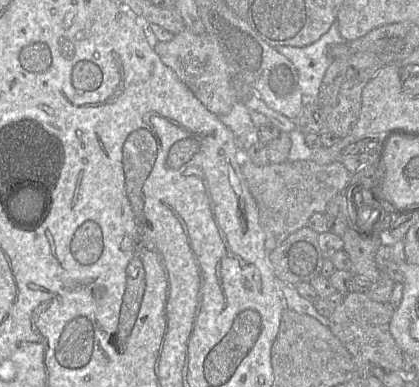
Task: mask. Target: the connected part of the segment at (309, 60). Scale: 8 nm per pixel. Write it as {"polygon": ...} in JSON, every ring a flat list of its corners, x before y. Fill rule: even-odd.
{"polygon":[[337,20,319,40,305,47,277,46,275,49,296,67,302,94,318,97,325,72,334,60,329,49,347,42,339,32]]}

